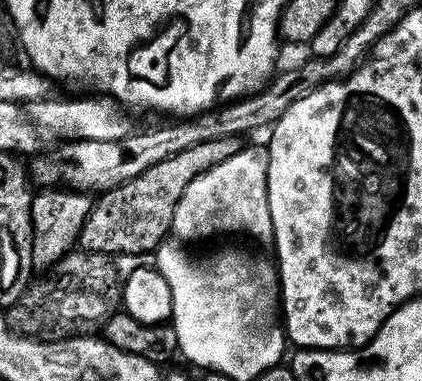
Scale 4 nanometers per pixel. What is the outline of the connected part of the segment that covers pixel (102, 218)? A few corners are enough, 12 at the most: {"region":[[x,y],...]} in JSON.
{"region":[[237,135],[202,140],[103,191],[79,249],[153,253],[190,180],[230,160]]}

